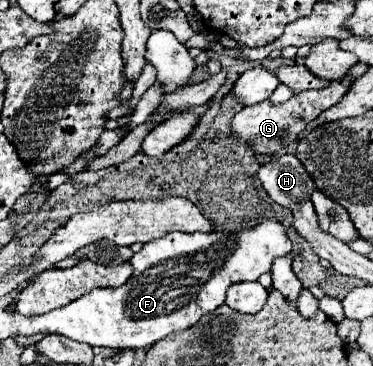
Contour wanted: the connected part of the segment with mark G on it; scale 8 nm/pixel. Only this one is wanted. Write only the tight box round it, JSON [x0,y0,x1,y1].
[232,77,354,153]

